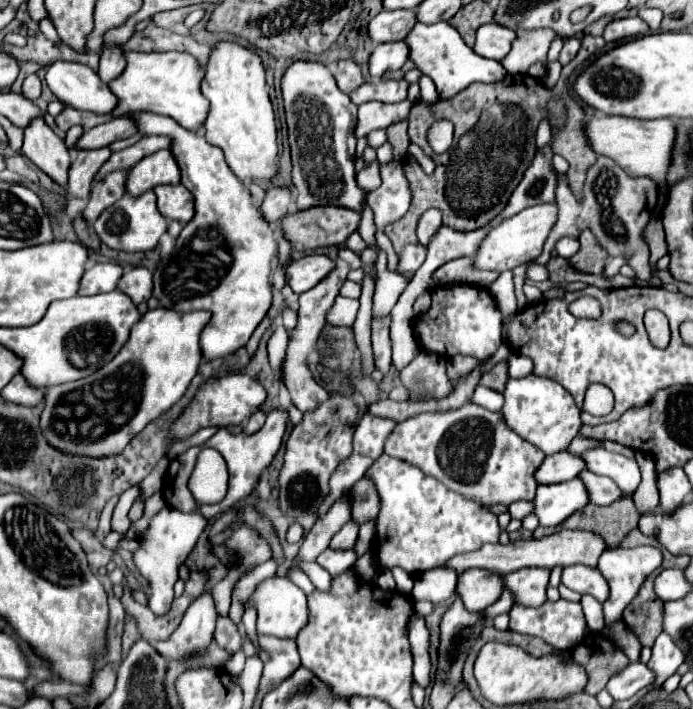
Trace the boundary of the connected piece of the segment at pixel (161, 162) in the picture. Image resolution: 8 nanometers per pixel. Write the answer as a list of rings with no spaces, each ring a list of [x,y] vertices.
[[[158,150],[130,170],[126,178],[126,194],[138,198],[144,192],[154,190],[158,184],[180,184],[180,170],[170,150]]]

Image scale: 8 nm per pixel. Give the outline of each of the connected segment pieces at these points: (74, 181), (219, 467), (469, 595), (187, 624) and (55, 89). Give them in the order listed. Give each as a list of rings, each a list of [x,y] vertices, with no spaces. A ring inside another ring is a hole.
[[[108,148],[98,150],[80,150],[76,160],[70,166],[68,172],[68,184],[66,184],[66,198],[88,198],[90,186],[94,180],[94,174],[98,168],[110,158]]]
[[[203,448],[188,482],[198,506],[223,500],[228,489],[228,469],[221,454],[212,448]]]
[[[470,568],[458,576],[456,596],[464,602],[470,612],[482,612],[502,594],[502,578],[498,574]]]
[[[210,592],[200,594],[186,610],[184,620],[176,628],[176,632],[166,642],[158,642],[156,650],[164,658],[190,658],[192,652],[204,650],[212,636],[216,624],[216,606]]]
[[[64,60],[52,62],[46,70],[46,84],[60,102],[76,110],[110,114],[118,106],[118,98],[110,92],[110,86],[84,64]]]

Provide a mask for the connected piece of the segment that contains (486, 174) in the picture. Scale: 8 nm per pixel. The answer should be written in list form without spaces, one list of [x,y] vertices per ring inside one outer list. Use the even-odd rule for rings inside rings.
[[[534,78],[530,84],[518,84],[514,80],[502,80],[494,84],[474,82],[450,100],[438,100],[434,104],[416,102],[410,110],[408,136],[418,144],[426,156],[436,164],[432,174],[426,174],[414,156],[406,156],[402,170],[412,190],[412,204],[404,218],[386,226],[386,236],[392,240],[394,250],[400,252],[406,244],[418,242],[416,222],[428,208],[438,208],[444,214],[444,222],[456,230],[474,230],[486,226],[508,202],[510,194],[522,180],[524,170],[532,164],[536,154],[536,128],[546,110],[550,92]],[[492,110],[492,114],[490,114]],[[436,118],[448,118],[454,122],[454,144],[444,154],[434,154],[426,144],[426,130]],[[502,118],[504,128],[502,128]],[[486,126],[486,128],[484,128]]]

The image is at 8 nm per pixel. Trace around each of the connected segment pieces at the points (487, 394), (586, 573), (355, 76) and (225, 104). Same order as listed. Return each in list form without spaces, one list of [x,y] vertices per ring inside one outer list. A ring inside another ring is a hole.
[[[476,386],[476,390],[474,390],[470,402],[474,402],[474,404],[478,404],[478,406],[484,406],[484,408],[496,412],[496,410],[502,408],[502,404],[504,404],[504,396],[498,394],[498,392],[494,392],[494,390],[490,390],[490,388]]]
[[[574,564],[574,568],[562,570],[562,584],[578,594],[592,594],[598,602],[604,602],[610,594],[610,586],[598,568],[582,568],[582,564]]]
[[[342,60],[342,62],[338,62],[338,64],[336,64],[334,78],[336,78],[340,90],[344,90],[346,94],[352,92],[354,88],[358,88],[360,84],[364,84],[362,74],[360,74],[360,68],[358,68],[352,60]]]
[[[220,42],[206,64],[202,94],[210,100],[210,112],[204,122],[204,138],[222,148],[232,172],[242,182],[274,178],[280,170],[276,120],[260,56],[240,44]]]

